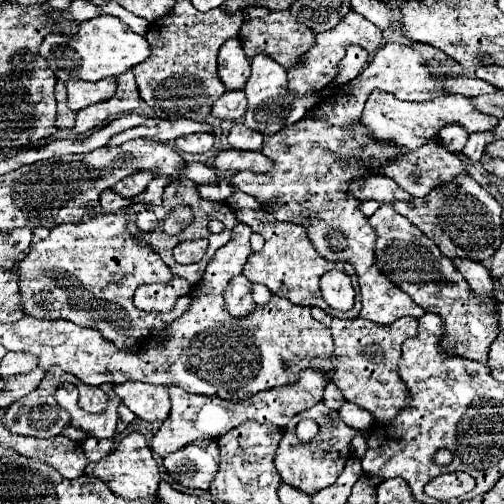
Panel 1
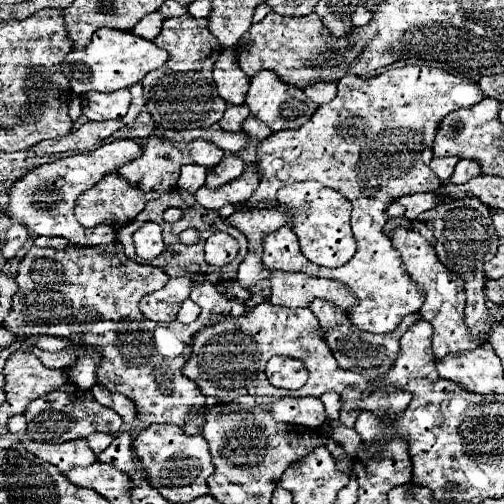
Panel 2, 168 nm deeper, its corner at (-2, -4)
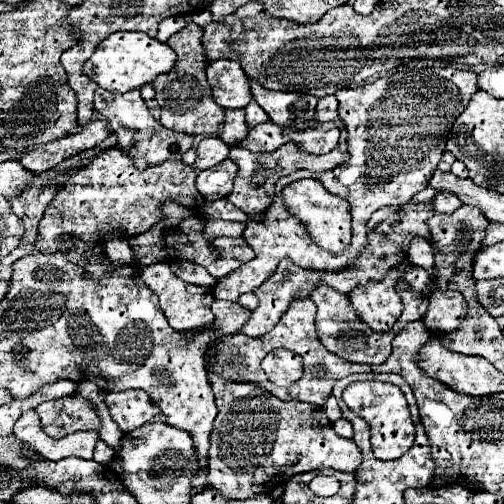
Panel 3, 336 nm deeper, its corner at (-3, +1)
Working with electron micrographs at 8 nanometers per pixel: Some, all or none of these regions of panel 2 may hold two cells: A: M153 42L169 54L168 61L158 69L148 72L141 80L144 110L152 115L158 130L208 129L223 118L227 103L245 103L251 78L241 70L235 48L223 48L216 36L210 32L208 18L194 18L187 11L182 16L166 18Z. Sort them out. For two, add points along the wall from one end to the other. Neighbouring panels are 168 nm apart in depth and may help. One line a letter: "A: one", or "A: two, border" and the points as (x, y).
A: two, border (223, 48), (213, 64), (212, 77), (216, 92), (226, 103)

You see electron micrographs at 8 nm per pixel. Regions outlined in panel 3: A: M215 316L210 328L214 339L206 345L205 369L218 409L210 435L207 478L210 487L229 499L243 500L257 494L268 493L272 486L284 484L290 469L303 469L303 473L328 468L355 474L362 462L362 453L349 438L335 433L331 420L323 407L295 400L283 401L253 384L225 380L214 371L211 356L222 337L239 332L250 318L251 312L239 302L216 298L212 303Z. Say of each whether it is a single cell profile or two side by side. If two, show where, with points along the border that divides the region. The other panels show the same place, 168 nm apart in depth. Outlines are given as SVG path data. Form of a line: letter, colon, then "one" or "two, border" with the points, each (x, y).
A: one

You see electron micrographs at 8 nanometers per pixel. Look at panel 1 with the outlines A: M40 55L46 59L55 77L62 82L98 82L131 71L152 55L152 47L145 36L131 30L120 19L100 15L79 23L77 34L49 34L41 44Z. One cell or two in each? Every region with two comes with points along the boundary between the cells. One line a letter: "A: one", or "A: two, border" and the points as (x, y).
A: one

